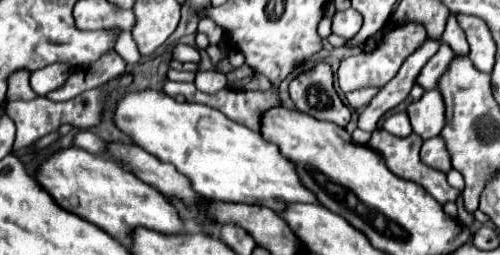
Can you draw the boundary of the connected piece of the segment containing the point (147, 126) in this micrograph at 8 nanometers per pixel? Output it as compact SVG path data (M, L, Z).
M147 88L127 92L119 98L113 122L135 146L147 150L161 162L173 164L179 174L189 178L191 188L203 198L267 204L275 212L279 204L287 204L287 200L311 200L317 204L315 194L299 184L295 166L285 160L275 146L263 142L259 132L235 124L215 108L177 102L161 90Z

